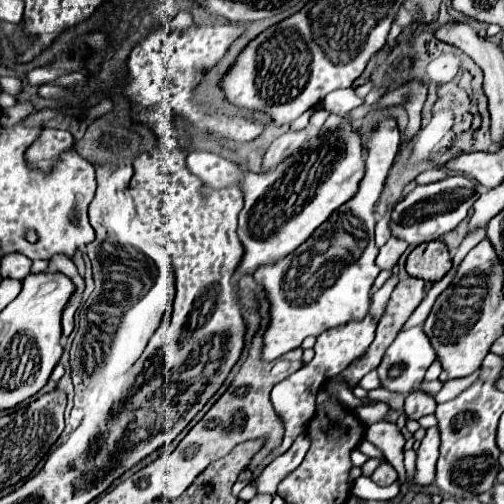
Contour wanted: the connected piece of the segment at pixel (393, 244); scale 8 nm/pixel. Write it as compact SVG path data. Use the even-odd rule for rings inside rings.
M390 237L390 239L388 239L388 243L380 249L378 259L376 259L376 265L378 265L380 269L392 271L392 269L396 267L398 259L404 255L404 251L406 251L406 249L408 249L408 247L404 247L404 245L402 245L402 241L396 241L394 237Z

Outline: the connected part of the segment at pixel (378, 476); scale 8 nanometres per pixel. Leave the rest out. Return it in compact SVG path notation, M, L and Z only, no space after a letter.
M382 459L382 463L378 465L378 469L376 469L374 475L372 475L372 481L384 487L384 485L392 485L392 483L396 481L396 477L398 477L396 469L394 469L386 459Z

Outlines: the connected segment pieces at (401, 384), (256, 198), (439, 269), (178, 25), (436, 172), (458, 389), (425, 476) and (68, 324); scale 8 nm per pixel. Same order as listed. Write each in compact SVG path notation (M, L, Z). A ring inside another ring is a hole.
M420 325L400 331L378 365L382 387L408 395L422 383L434 357L436 353Z
M330 115L322 131L318 133L318 137L304 141L304 145L292 157L288 157L288 161L282 161L276 169L268 173L252 173L244 169L244 165L224 159L210 151L192 151L186 163L188 163L188 169L196 177L200 177L212 189L222 189L222 185L236 185L240 187L244 195L244 209L238 221L238 237L244 247L244 257L240 265L236 267L234 277L240 279L244 275L252 275L258 267L276 263L284 259L286 255L290 255L296 247L300 247L314 233L318 225L322 225L330 217L332 211L336 211L342 203L354 197L354 193L358 191L358 183L364 177L364 153L362 151L364 147L362 147L360 135L352 133L352 125L348 123L348 119L338 117L338 115Z
M428 241L416 247L406 259L406 271L424 281L440 281L452 267L444 241Z
M180 11L170 23L168 23L168 29L176 29L176 31L184 31L184 29L188 29L192 25L192 15L188 13L188 11Z
M430 169L430 171L424 171L416 177L416 183L432 183L432 181L438 181L438 179L444 179L448 173L444 169Z
M480 368L467 377L446 381L443 388L434 397L437 404L445 403L457 397L477 380L479 373Z
M434 425L426 431L426 437L422 439L416 451L418 459L416 459L414 483L428 485L434 481L434 465L438 459L438 447L440 447L440 431L438 431L438 425Z
M68 305L68 307L66 307L66 311L64 311L64 315L62 315L62 329L64 329L62 339L66 339L66 337L72 333L72 327L74 327L74 321L72 321L74 311L76 311L76 309L74 309L72 305Z

